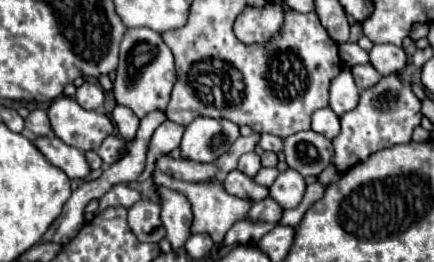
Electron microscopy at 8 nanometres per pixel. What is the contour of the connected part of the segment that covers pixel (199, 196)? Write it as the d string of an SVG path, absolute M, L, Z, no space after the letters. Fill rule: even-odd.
M159 170L153 172L152 179L156 184L179 191L187 197L191 204L194 216L191 226L191 234L207 233L207 235L211 235L211 239L213 239L215 243L221 243L223 237L225 237L225 233L229 231L229 227L231 227L235 221L243 219L243 217L247 215L249 207L251 207L251 203L249 203L247 199L239 199L239 197L229 195L229 193L223 189L221 181L188 183L176 180ZM197 191L199 191L199 193L197 193Z

